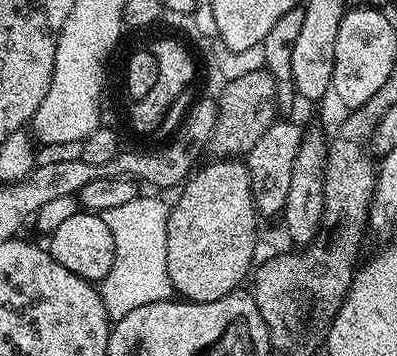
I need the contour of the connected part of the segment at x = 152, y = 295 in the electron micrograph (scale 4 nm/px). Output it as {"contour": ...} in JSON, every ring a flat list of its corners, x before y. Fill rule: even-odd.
{"contour":[[140,195,133,199,133,203,113,207,108,213,102,214,115,240,113,267,98,286,108,317,118,319,129,315,129,311,137,311,137,307,172,300,167,258,168,212,168,202,163,202,159,197]]}

